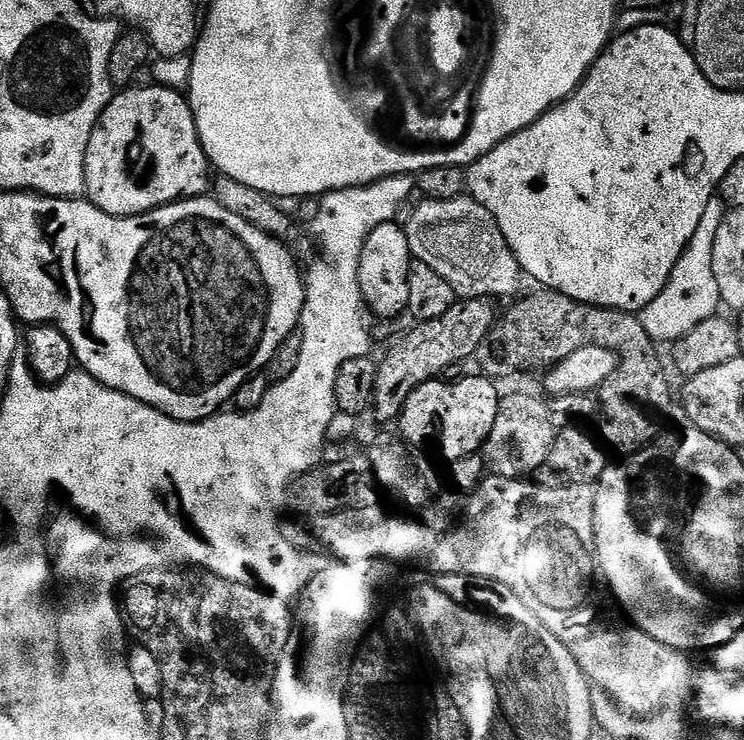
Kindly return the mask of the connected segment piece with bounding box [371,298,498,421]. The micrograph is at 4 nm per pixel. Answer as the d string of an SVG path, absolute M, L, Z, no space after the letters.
M484 298L461 299L442 318L434 318L417 323L388 353L379 361L378 378L374 382L374 398L371 411L380 420L395 421L404 411L412 391L427 380L435 380L451 364L475 354L488 339L492 325L498 319L498 312L488 305Z

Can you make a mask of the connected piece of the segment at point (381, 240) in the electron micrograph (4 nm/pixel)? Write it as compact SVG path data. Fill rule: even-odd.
M389 222L378 226L366 238L360 255L358 278L360 291L364 293L364 303L380 316L396 316L407 309L410 302L410 270L414 263L414 253L408 241L407 231L399 228L399 223Z

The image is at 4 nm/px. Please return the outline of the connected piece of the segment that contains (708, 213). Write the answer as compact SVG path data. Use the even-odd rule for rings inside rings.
M714 198L706 202L706 210L698 222L698 230L694 230L694 238L686 246L686 250L678 258L666 286L638 315L646 334L654 342L681 340L698 322L706 322L706 318L717 315L721 311L722 301L718 290L718 278L714 278L714 238L718 238L718 226L722 226L726 215L723 200Z

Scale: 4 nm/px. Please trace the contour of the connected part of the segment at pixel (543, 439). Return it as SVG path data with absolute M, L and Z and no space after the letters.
M512 392L509 396L507 393L501 399L498 418L494 418L494 430L490 430L482 449L487 467L495 475L524 478L529 475L527 472L535 473L544 464L558 431L549 401L544 400L528 392Z

